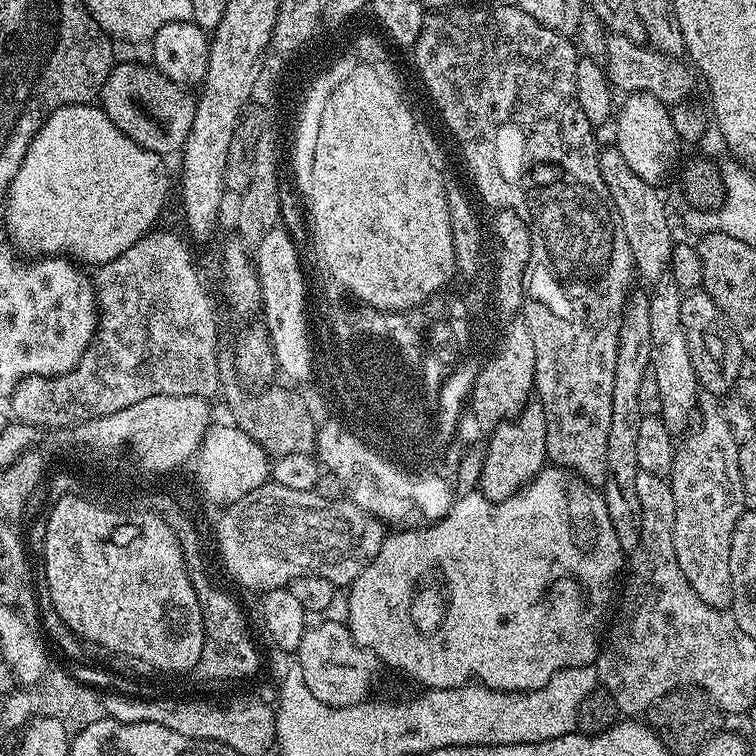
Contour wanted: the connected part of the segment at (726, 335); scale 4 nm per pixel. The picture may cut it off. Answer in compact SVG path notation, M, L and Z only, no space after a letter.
M706 291L687 293L681 299L680 309L682 326L686 330L686 346L690 350L690 362L694 366L697 385L703 391L705 388L712 396L724 396L727 392L729 395L745 371L746 357L742 342L738 342L738 334L734 334L732 325Z

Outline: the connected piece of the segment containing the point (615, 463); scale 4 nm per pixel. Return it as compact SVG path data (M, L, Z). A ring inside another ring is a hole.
M639 290L631 293L628 306L624 309L624 321L620 331L618 362L614 366L614 394L610 402L610 442L606 442L606 478L602 485L606 510L618 534L620 550L630 554L638 546L642 534L642 502L638 502L636 479L640 473L638 466L638 426L642 426L645 415L638 406L638 389L642 378L652 366L650 346L650 314L648 296Z

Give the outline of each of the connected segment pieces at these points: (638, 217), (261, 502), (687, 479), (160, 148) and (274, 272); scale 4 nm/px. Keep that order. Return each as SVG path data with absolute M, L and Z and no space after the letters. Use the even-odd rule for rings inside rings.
M615 146L600 148L600 173L602 182L606 182L606 190L610 190L612 195L612 207L622 222L626 242L630 242L630 254L639 279L641 276L644 280L652 280L651 282L659 281L669 271L674 243L663 198L656 193L657 189L653 185L647 184L630 170Z
M274 483L263 484L258 490L252 490L246 494L246 498L238 498L238 502L227 505L220 516L220 521L216 524L216 544L220 547L220 560L224 563L224 568L241 584L244 588L253 588L256 594L263 594L275 588L286 588L292 585L298 578L326 578L337 586L350 586L362 574L362 570L367 566L368 561L375 558L378 550L382 550L382 542L386 535L386 526L376 516L370 516L360 509L359 506L347 498L340 500L327 500L324 496L319 496L319 491L313 490L303 492L302 490L290 490L286 486L278 486Z
M723 411L721 413L708 412L704 417L702 416L703 415L701 415L699 419L697 419L695 423L693 423L691 427L683 433L682 439L684 439L684 441L679 441L679 443L676 444L674 466L672 467L672 474L670 477L672 493L674 494L674 554L678 558L678 566L682 570L682 574L686 574L686 582L690 582L690 586L694 590L694 594L698 594L698 598L702 598L702 602L706 602L706 606L728 610L732 607L732 583L730 582L730 538L734 534L734 526L738 522L738 518L746 510L744 491L742 490L742 474L738 474L738 450L740 449L740 446L734 440L734 435L731 434L727 415L725 415Z
M117 63L102 86L98 104L110 118L110 122L114 122L118 130L122 130L122 134L126 134L146 150L161 154L179 153L194 126L196 113L197 97L193 93L191 96L188 92L191 91L173 90L166 74L159 72L151 63ZM171 90L176 92L171 92ZM143 108L146 115L153 116L160 123L160 128L164 132L144 132L143 126L140 125L144 120Z
M275 226L259 237L260 246L254 250L254 263L262 290L262 316L268 319L266 329L272 340L277 369L285 377L303 377L307 376L309 368L308 339L305 339L301 313L301 285L306 280L306 272L304 274L300 269L300 252L295 242L281 228Z

